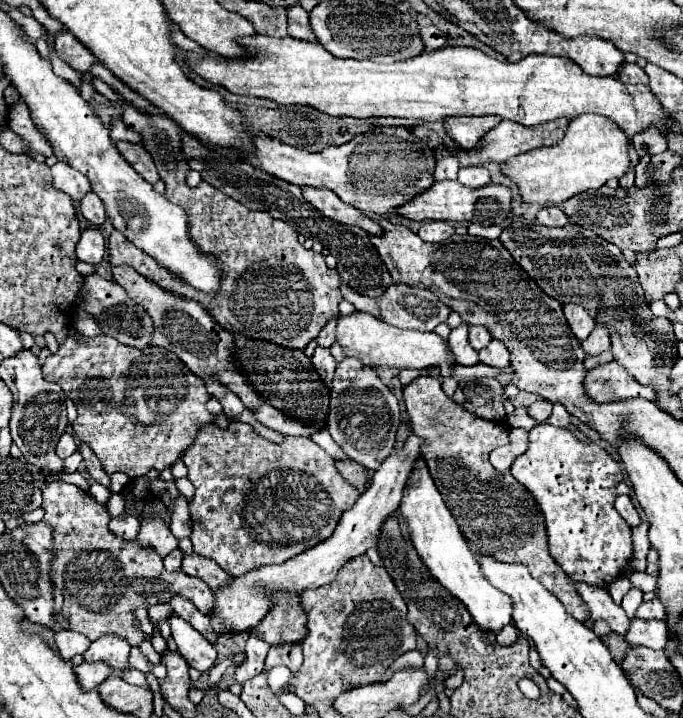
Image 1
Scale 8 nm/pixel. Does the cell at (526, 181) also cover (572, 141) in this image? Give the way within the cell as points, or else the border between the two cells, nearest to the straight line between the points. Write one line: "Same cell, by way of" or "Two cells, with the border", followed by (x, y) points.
Same cell, by way of (536, 172)

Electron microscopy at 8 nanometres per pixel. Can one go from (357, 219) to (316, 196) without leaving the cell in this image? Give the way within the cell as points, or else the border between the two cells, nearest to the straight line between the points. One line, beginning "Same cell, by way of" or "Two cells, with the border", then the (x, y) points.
Same cell, by way of (343, 209), (331, 199)

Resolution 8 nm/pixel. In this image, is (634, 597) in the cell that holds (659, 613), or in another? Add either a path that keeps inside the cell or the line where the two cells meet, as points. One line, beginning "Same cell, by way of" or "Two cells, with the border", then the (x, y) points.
Two cells, with the border (635, 619), (635, 612), (639, 609), (639, 606), (644, 602)

